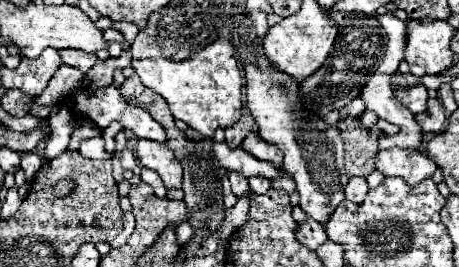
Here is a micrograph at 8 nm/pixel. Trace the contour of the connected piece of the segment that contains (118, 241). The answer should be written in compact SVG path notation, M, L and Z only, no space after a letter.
M126 212L123 215L123 224L123 230L120 235L116 237L112 243L110 243L112 248L118 248L124 245L133 233L135 228L135 217L131 212Z

